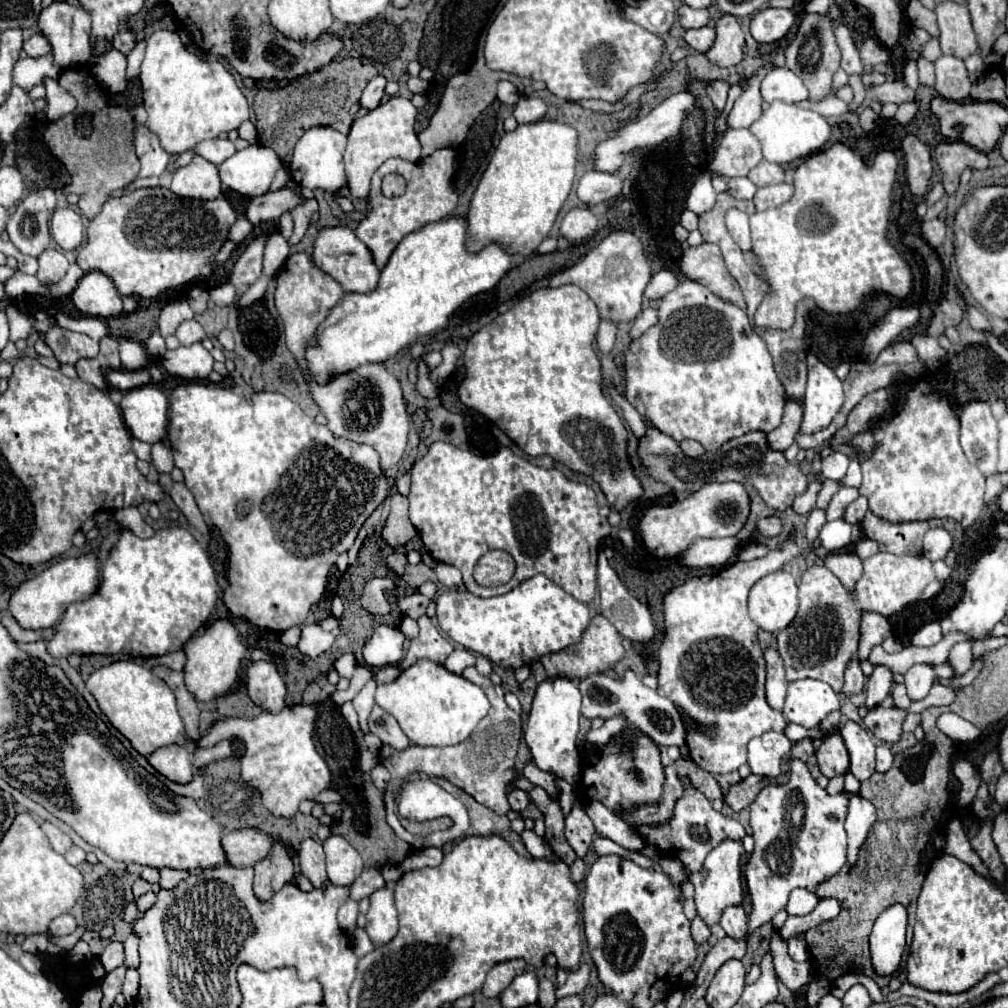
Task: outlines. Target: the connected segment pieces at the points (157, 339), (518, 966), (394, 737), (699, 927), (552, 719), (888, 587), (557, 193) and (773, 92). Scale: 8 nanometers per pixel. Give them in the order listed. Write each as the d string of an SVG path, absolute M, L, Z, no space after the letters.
M154 333L154 335L144 343L144 347L146 347L146 351L148 351L152 357L162 357L164 351L166 351L166 343L164 343L164 339L160 337L160 333Z
M512 959L512 961L498 963L496 967L492 967L488 971L488 977L484 981L482 993L486 997L498 997L512 983L512 979L516 975L524 973L524 969L526 969L526 961L522 961L522 959Z
M378 705L372 709L372 713L368 717L368 727L370 727L370 733L380 737L380 741L384 745L390 745L394 749L404 749L410 745L410 739L402 733L396 719L392 715L388 715L384 709L380 709Z
M694 917L694 919L692 919L692 939L694 939L698 945L702 945L702 943L708 941L708 937L710 937L708 925L706 925L700 917Z
M546 679L544 683L538 685L524 739L530 749L532 761L538 765L538 769L556 775L558 779L564 779L570 785L580 783L580 753L576 743L578 719L580 719L580 691L574 681Z
M876 553L872 559L864 561L864 575L862 579L856 583L854 593L846 593L842 583L836 579L836 575L830 575L826 567L810 567L806 569L806 573L802 575L800 581L800 609L798 615L794 617L794 621L778 633L778 651L784 659L784 667L786 667L786 679L788 681L798 681L798 679L820 679L826 683L832 683L836 691L842 689L842 675L846 669L846 663L850 659L856 659L856 651L858 651L858 623L860 623L860 615L864 611L876 611L884 617L890 617L898 611L902 611L910 601L918 599L918 595L922 593L922 589L934 579L934 571L932 571L932 561L926 559L924 555L892 555L892 553Z
M534 121L506 133L496 147L488 169L468 209L468 249L478 251L490 241L508 247L510 253L528 255L550 233L558 211L572 191L578 157L578 131L558 121Z
M788 67L772 69L764 77L762 97L768 103L772 103L776 99L786 101L786 103L800 103L800 101L808 101L810 99L804 81L794 71L790 71Z

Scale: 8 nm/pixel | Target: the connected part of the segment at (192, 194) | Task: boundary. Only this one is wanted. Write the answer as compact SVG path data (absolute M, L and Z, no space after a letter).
M196 155L186 167L171 174L174 179L170 189L180 197L218 199L222 195L218 167L200 155Z

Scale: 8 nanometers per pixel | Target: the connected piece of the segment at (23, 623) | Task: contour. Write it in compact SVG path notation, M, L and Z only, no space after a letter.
M84 555L80 559L62 559L30 581L24 581L10 597L8 611L18 621L22 629L50 629L66 613L70 603L88 599L98 589L100 567L94 555Z

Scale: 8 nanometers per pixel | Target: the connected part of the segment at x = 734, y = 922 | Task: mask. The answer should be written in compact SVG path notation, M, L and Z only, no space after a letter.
M728 907L720 919L720 925L732 939L742 939L748 933L748 917L742 907Z

